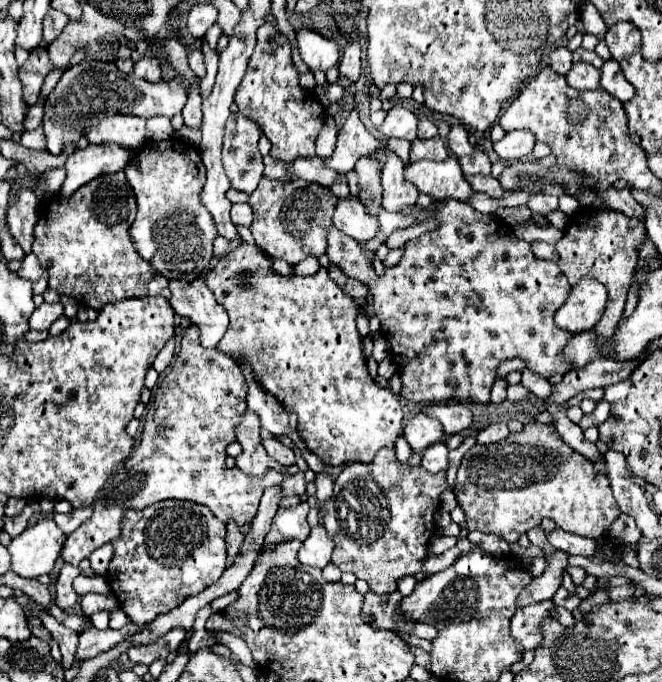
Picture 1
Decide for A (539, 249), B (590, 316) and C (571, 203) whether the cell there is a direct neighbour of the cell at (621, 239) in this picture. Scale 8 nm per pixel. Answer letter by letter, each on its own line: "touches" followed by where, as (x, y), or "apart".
A: touches (557, 253)
B: touches (606, 295)
C: touches (575, 212)

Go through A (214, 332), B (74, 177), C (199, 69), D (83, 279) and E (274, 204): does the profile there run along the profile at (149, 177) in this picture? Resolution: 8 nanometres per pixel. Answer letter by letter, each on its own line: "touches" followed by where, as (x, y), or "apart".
A: touches (185, 281)
B: touches (130, 160)
C: apart
D: touches (131, 226)
E: apart

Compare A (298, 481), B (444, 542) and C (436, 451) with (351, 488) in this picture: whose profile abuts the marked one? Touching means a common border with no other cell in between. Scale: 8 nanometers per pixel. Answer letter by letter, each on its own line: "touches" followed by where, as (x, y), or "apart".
A: apart
B: touches (429, 542)
C: touches (430, 471)

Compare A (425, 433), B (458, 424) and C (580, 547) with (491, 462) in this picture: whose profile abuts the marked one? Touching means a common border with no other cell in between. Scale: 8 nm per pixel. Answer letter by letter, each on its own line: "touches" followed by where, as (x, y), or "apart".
A: apart
B: apart
C: touches (575, 533)

